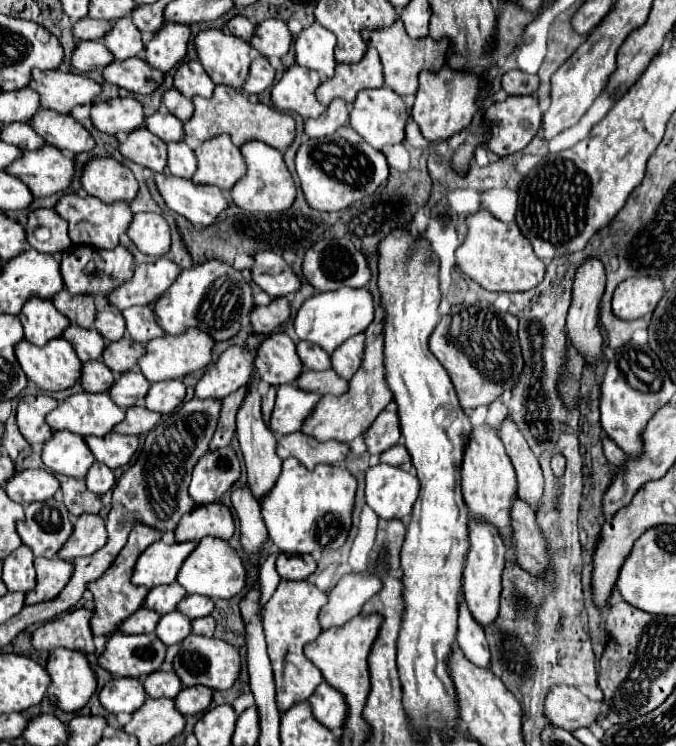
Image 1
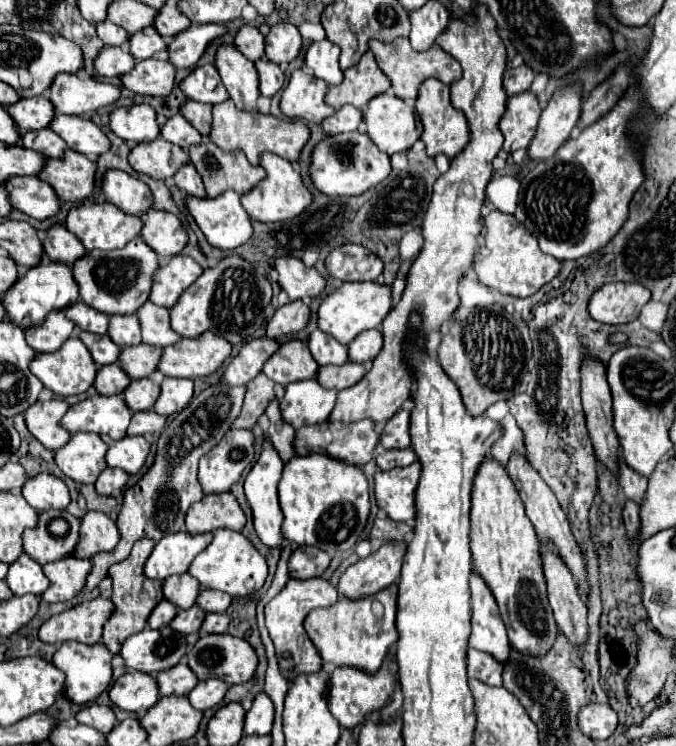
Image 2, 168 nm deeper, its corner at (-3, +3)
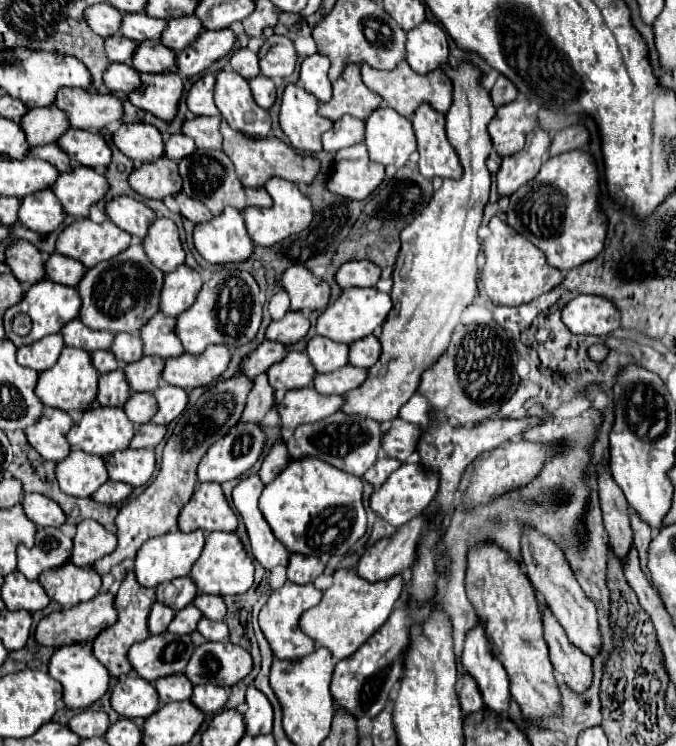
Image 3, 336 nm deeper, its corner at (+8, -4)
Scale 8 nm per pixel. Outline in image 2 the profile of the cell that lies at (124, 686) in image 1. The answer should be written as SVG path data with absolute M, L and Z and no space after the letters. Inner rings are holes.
M127 671L113 683L113 687L109 689L109 697L117 707L137 713L151 709L161 695L159 685L151 675L139 671Z

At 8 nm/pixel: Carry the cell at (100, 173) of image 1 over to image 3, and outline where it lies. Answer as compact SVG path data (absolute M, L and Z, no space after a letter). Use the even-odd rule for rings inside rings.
M120 196L120 198L112 198L110 202L106 202L106 216L122 230L126 230L128 234L134 234L138 238L146 236L148 226L154 222L154 212L128 196Z

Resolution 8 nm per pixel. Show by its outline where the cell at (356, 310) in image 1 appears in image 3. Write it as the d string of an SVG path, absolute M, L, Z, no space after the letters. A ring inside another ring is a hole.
M348 288L344 290L336 302L332 302L320 316L318 316L318 324L316 324L316 332L320 336L332 338L334 342L346 342L352 344L368 334L372 334L376 328L382 326L382 322L386 320L388 312L392 308L392 300L390 294L384 294L376 288Z

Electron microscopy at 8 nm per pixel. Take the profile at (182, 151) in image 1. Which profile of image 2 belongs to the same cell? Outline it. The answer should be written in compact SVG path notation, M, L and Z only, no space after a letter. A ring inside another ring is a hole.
M189 163L187 167L183 167L183 171L179 171L179 173L173 177L173 181L175 181L175 185L177 185L185 195L189 195L189 197L199 197L199 199L207 197L205 187L203 187L203 181L199 179L199 173L195 171L193 163Z

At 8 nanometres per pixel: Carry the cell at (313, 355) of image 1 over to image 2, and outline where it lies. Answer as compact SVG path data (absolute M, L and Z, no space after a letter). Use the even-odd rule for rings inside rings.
M315 329L309 337L309 349L319 365L343 365L349 361L347 345L341 345L335 337Z

